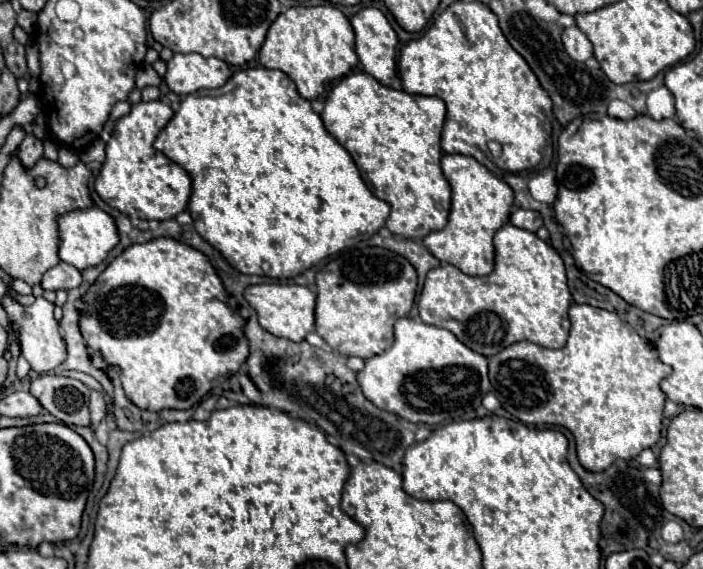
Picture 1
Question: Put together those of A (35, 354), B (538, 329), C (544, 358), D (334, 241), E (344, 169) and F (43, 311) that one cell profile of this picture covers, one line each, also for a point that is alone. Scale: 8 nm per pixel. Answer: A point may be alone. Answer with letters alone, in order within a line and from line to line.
A F
B
C
D E

